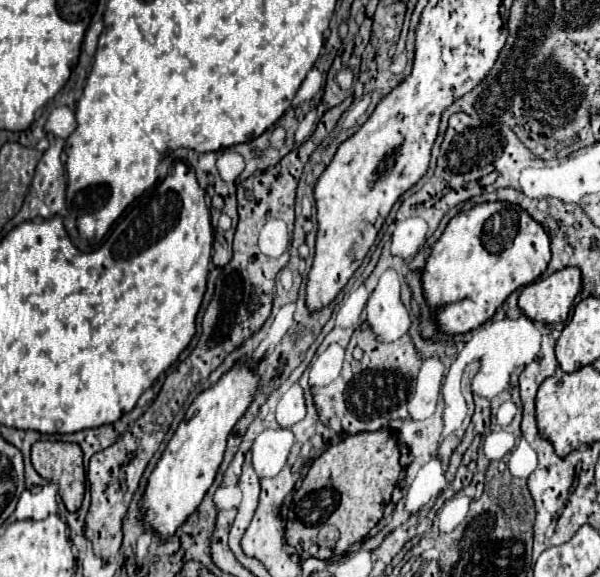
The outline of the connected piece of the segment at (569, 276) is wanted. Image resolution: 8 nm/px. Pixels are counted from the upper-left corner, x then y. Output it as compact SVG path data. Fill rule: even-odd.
M563 268L547 278L525 286L519 296L519 308L531 320L557 324L569 318L575 296L581 290L581 270Z

